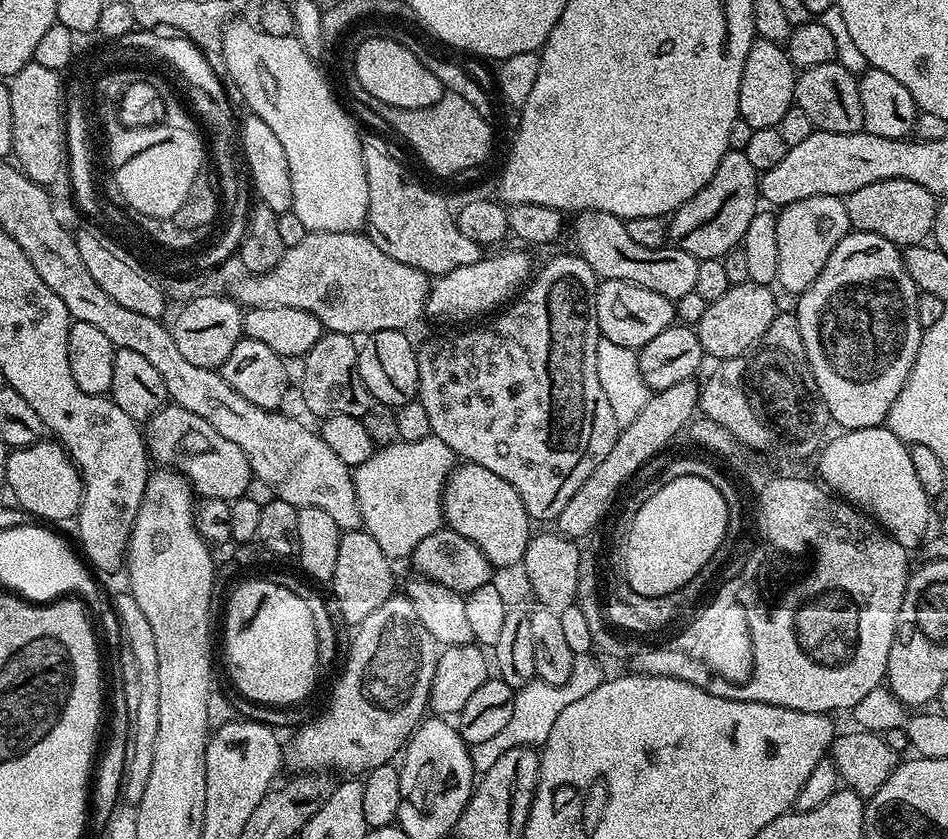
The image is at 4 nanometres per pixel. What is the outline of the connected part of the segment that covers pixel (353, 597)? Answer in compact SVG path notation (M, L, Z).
M348 530L341 535L338 542L338 566L332 575L330 587L332 596L336 599L335 611L340 611L340 616L346 623L358 626L363 620L370 618L370 614L374 614L374 610L378 610L382 602L394 595L395 588L392 587L396 584L396 576L392 573L392 568L393 561L382 554L378 542L374 542L369 532Z

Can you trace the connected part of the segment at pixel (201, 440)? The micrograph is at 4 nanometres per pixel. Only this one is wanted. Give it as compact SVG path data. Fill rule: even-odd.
M169 402L148 419L146 422L146 451L155 463L156 460L160 463L157 465L179 472L192 485L197 497L206 500L222 498L231 502L249 495L248 483L253 483L254 477L246 454L242 454L242 450L238 446L234 446L234 442L230 442L230 438L222 438L222 434L218 434L218 430L214 430L214 426L210 426L210 422L206 422L206 418L198 418L198 414L190 414L190 410L186 410L182 406Z

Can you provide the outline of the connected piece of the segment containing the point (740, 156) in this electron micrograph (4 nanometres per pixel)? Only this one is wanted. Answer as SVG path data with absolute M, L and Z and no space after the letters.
M729 151L718 162L714 178L686 201L681 208L671 213L668 225L668 239L675 247L686 250L696 260L719 260L727 252L733 252L744 243L746 226L758 211L758 174L750 166L750 158L743 152Z

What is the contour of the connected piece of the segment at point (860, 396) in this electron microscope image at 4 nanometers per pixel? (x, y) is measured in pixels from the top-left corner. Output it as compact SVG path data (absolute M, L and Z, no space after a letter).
M855 230L849 231L848 235L842 238L842 242L838 242L838 246L834 246L826 266L822 266L822 274L818 274L818 278L814 278L814 282L806 291L799 293L797 310L794 313L798 322L798 334L802 334L802 346L806 346L808 365L814 374L816 388L820 392L820 397L826 406L833 425L841 424L839 427L844 430L878 428L887 421L890 406L894 406L902 386L906 386L908 375L914 366L916 355L918 354L922 329L916 313L917 295L916 283L912 281L910 274L904 269L904 257L901 249L897 245L891 244L886 238L878 238L878 234Z

